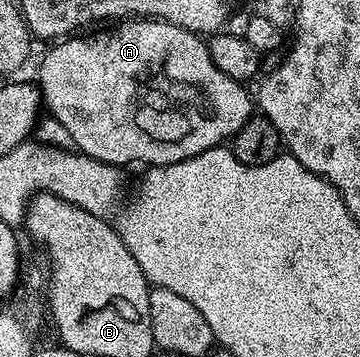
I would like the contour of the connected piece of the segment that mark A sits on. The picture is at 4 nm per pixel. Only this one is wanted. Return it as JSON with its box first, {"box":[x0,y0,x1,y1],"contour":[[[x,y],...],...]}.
{"box":[36,18,252,168],"contour":[[[152,18],[122,20],[111,26],[114,26],[111,30],[102,30],[99,34],[88,35],[87,38],[70,36],[65,40],[55,41],[51,45],[54,47],[43,56],[42,63],[38,66],[36,85],[42,91],[42,101],[45,109],[48,111],[49,117],[55,118],[60,124],[64,124],[68,136],[72,136],[75,147],[81,153],[119,168],[125,168],[129,162],[146,162],[147,167],[167,166],[168,164],[176,164],[180,160],[188,160],[192,156],[200,156],[200,152],[204,152],[213,146],[221,146],[227,140],[233,139],[234,134],[240,132],[240,128],[244,128],[244,124],[252,116],[251,91],[249,94],[243,83],[232,80],[224,72],[220,72],[216,68],[216,64],[212,64],[209,45],[199,35],[180,28],[171,22]]]}

